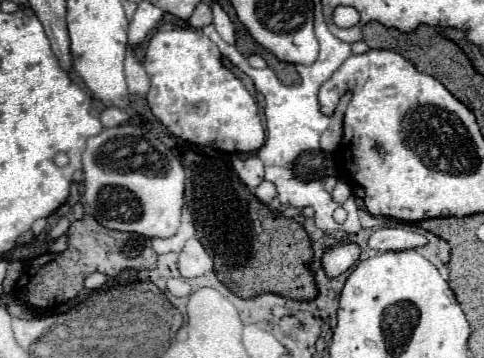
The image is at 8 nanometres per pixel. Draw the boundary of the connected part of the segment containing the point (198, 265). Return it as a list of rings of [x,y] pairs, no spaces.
[[[196,238],[188,240],[184,250],[180,252],[178,270],[180,270],[182,278],[196,278],[196,276],[202,276],[212,270],[212,258],[208,256],[208,252],[200,244],[200,240],[196,240]]]

